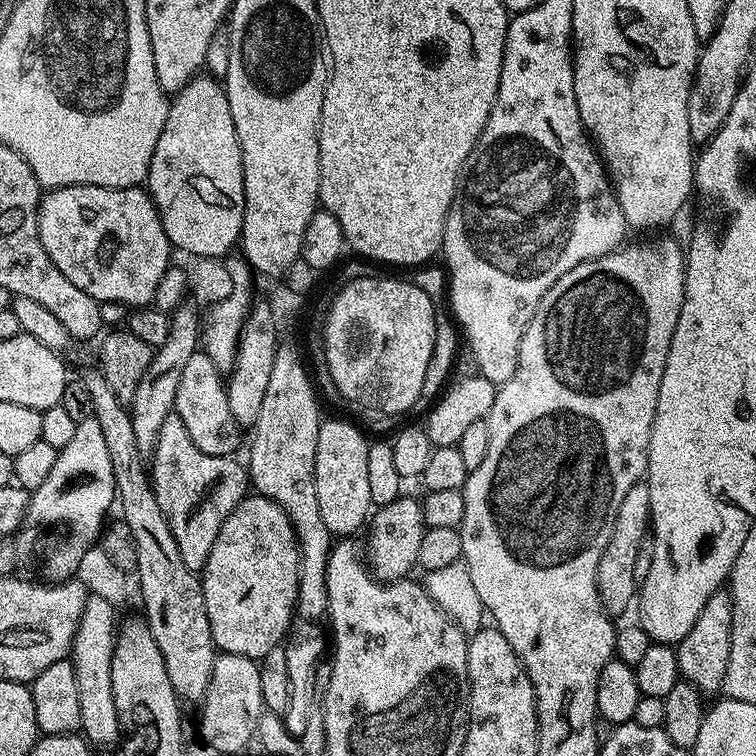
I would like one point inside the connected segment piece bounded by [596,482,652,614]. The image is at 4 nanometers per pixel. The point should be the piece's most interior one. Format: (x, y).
(616, 587)

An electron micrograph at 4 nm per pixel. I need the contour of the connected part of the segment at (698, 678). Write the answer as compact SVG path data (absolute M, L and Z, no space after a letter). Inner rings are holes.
M718 591L708 599L706 606L702 606L702 614L698 614L690 634L686 634L686 638L682 638L682 642L675 645L681 677L693 684L705 697L712 695L715 697L723 689L726 662L730 662L730 634L733 618L734 606L731 591Z

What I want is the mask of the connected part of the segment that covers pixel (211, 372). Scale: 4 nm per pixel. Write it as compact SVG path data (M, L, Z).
M203 350L190 354L190 359L182 370L182 378L178 381L174 415L182 418L194 446L198 446L202 454L231 456L237 451L235 448L240 444L242 428L237 424L234 414L230 412L225 377Z

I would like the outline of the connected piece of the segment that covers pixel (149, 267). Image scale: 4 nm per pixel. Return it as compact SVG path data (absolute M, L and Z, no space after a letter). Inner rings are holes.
M75 184L54 188L41 195L36 217L40 241L46 254L50 254L50 262L54 262L54 266L58 266L78 290L86 290L90 298L105 305L123 304L129 309L142 308L155 301L158 282L162 282L162 274L170 266L171 260L168 259L174 255L174 249L166 238L152 197L143 187L99 188Z

